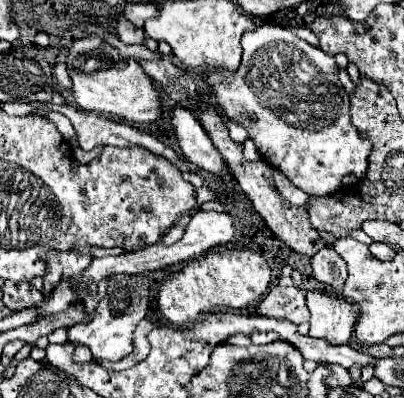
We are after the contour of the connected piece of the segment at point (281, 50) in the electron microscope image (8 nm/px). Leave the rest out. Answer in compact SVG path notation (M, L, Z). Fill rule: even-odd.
M261 24L241 38L243 60L237 70L213 70L203 74L203 84L215 96L225 120L241 124L255 142L261 158L275 170L283 172L297 188L309 196L329 196L343 186L343 178L353 174L365 178L373 144L359 136L349 116L349 94L339 82L339 68L331 54L297 38L291 30L275 24Z

